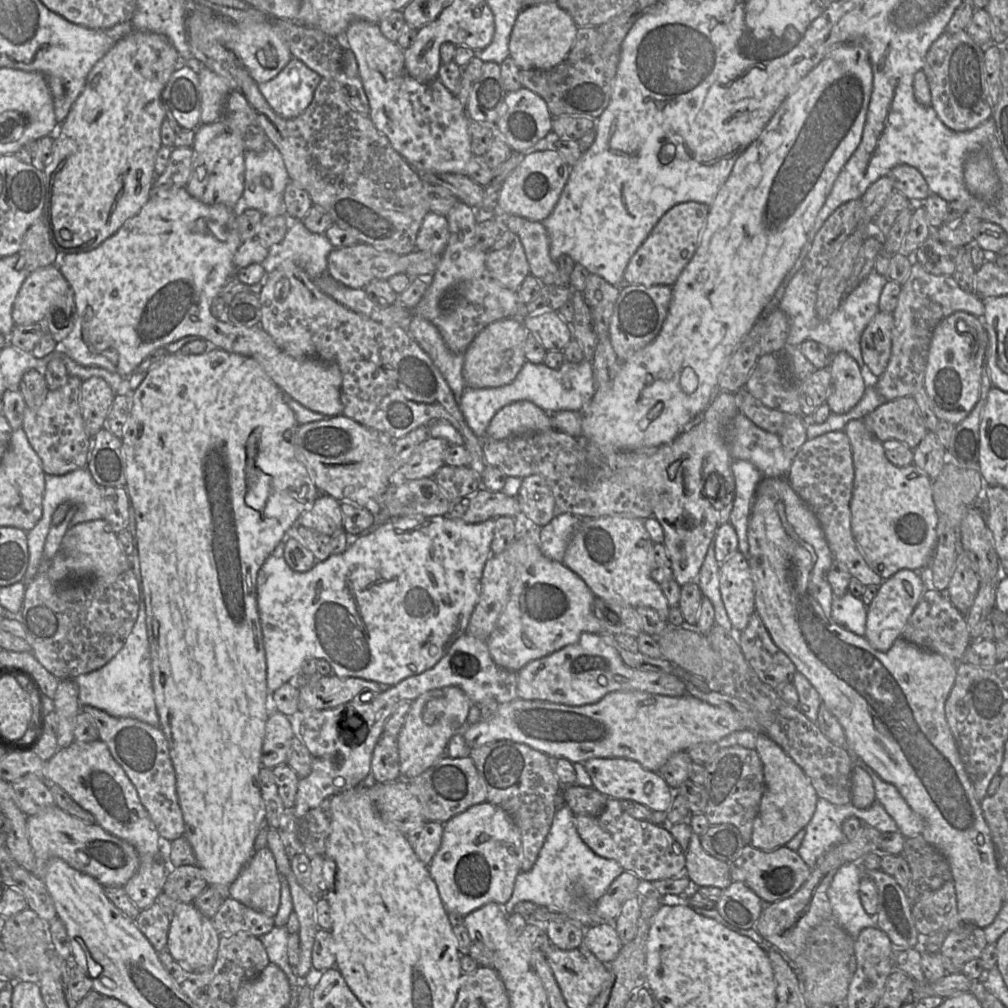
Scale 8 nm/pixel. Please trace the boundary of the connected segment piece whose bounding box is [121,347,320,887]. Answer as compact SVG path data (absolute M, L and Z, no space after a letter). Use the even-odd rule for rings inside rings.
M210 347L205 353L183 355L169 353L151 366L144 380L134 390L129 421L122 437L125 461L125 488L135 514L135 531L139 545L139 566L144 587L146 621L150 645L152 686L157 713L168 741L176 774L179 804L185 823L184 836L193 848L197 865L209 885L228 887L256 852L254 842L265 824L266 808L259 785L261 754L270 714L266 657L257 608L257 578L260 568L287 531L316 500L320 492L313 483L294 445L299 427L294 412L284 399L284 392L253 358Z

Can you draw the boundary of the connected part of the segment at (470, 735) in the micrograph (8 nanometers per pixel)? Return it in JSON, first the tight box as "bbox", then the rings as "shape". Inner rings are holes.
{"bbox":[460,691,744,772],"shape":[[[615,691],[606,694],[597,703],[582,706],[517,698],[499,704],[493,718],[468,725],[460,733],[470,749],[508,740],[526,744],[548,757],[565,758],[571,763],[584,763],[592,758],[627,758],[637,761],[647,770],[658,772],[672,754],[686,751],[699,743],[717,743],[732,732],[744,729],[742,721],[731,710],[713,706],[687,693],[674,697],[641,691]]]}

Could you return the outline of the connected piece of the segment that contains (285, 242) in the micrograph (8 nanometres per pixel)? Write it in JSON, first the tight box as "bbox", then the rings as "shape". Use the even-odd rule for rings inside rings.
{"bbox":[261,220,334,278],"shape":[[[302,220],[290,221],[284,239],[268,249],[268,255],[261,263],[266,274],[273,272],[282,262],[295,262],[310,278],[319,277],[327,272],[327,257],[334,249],[325,234],[310,232]]]}

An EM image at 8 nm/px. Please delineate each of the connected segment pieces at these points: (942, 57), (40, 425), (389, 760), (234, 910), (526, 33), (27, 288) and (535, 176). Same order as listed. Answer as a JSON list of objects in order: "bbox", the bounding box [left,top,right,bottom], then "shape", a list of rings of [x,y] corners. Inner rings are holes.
[{"bbox":[922,31,993,132],"shape":[[[945,31],[930,46],[922,71],[929,83],[931,106],[947,128],[965,132],[991,118],[993,107],[986,83],[984,52],[966,31],[954,34]]]},{"bbox":[23,376,92,475],"shape":[[[69,376],[65,385],[49,390],[38,408],[26,407],[23,430],[27,439],[42,462],[45,474],[65,475],[87,465],[92,445],[85,429],[80,407],[80,388],[83,380]]]},{"bbox":[371,735,400,783],"shape":[[[382,735],[375,745],[371,761],[371,781],[390,783],[400,779],[397,739]]]},{"bbox":[211,896,275,937],"shape":[[[230,896],[223,901],[211,922],[220,937],[236,933],[260,937],[275,926],[274,917],[249,908]]]},{"bbox":[509,3,577,70],"shape":[[[555,3],[524,7],[510,35],[509,56],[520,70],[550,69],[567,58],[574,44],[577,29],[572,16]]]},{"bbox":[13,265,69,325],"shape":[[[48,265],[30,272],[13,304],[15,325],[43,323],[52,304],[69,289],[59,266]]]},{"bbox":[492,149,571,222],"shape":[[[553,149],[527,153],[522,162],[503,181],[492,212],[495,215],[519,216],[542,222],[552,213],[567,183],[571,168]]]}]

